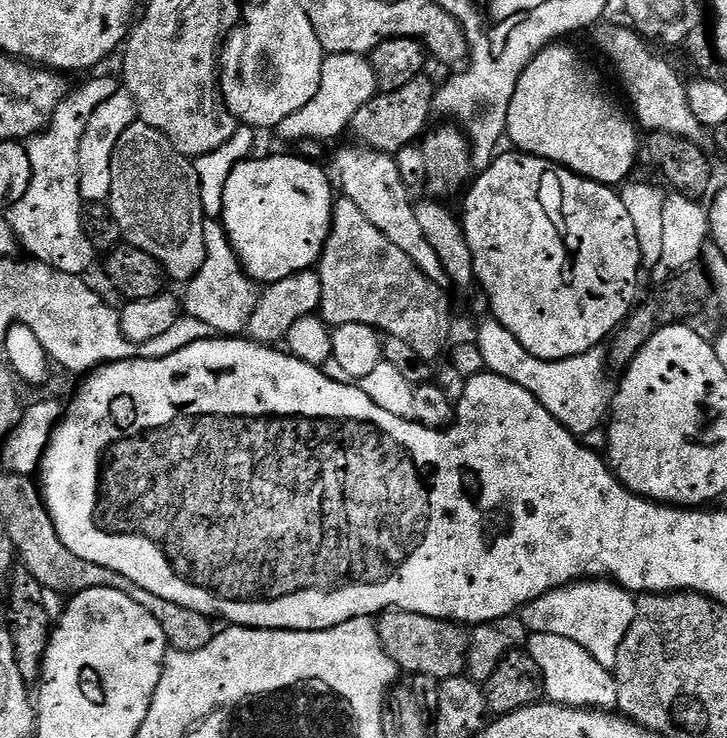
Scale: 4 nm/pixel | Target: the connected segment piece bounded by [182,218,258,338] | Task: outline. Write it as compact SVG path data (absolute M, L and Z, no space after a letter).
M216 218L205 219L204 233L206 262L202 262L202 270L198 270L198 274L183 285L182 308L187 315L198 318L198 322L206 322L213 333L224 338L236 338L248 327L250 316L256 309L258 292L252 289L253 281L240 265L223 223Z

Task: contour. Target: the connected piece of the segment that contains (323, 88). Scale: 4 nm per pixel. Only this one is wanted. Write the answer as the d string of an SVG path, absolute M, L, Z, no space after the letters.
M358 54L325 55L318 94L314 94L314 98L310 98L302 110L290 114L290 118L282 118L282 122L274 129L275 135L280 135L284 140L336 140L351 129L354 114L358 114L358 110L362 110L362 106L369 104L377 94L374 70L367 58Z

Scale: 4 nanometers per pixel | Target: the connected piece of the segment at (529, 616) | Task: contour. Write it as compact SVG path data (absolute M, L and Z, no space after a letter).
M585 578L575 584L566 584L547 592L542 598L531 600L518 615L529 633L541 632L568 638L593 656L595 661L608 669L615 669L618 646L626 638L626 630L634 622L637 597L627 588L603 578Z

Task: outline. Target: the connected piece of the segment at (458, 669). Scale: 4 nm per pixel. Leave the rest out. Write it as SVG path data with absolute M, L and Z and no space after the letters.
M389 610L379 613L376 628L389 658L401 673L412 676L429 675L438 681L465 675L468 662L469 637L461 625L413 612Z

